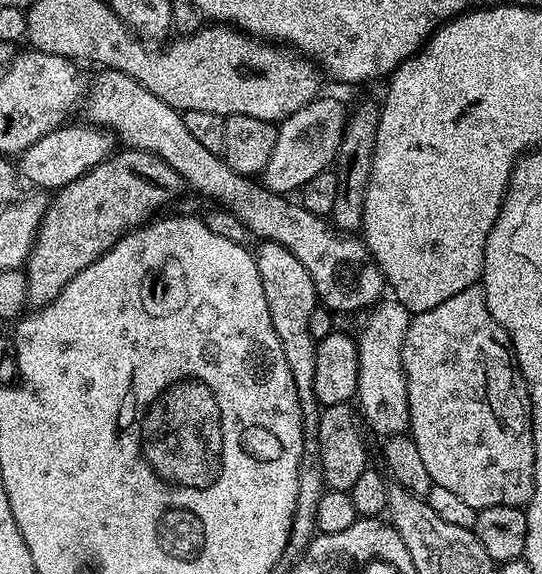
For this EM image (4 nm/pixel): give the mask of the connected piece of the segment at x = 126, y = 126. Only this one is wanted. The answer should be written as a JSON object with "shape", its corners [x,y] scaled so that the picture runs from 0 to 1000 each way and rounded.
{"shape":[[[186,120],[179,129],[185,131],[172,143],[168,138],[159,157],[161,211],[210,237],[223,256],[268,261],[314,286],[349,333],[363,331],[373,343],[393,345],[393,354],[417,362],[474,416],[511,422],[542,439],[542,446],[557,453],[565,474],[572,474],[572,488],[579,488],[589,531],[642,547],[648,540],[677,542],[710,517],[708,476],[662,413],[622,401],[592,375],[565,369],[565,362],[544,350],[530,352],[535,348],[526,340],[509,338],[478,315],[432,300],[413,284],[411,274],[380,265],[380,258],[358,244],[343,225],[334,193],[292,174],[292,167],[262,153],[255,139],[216,122]]]}

